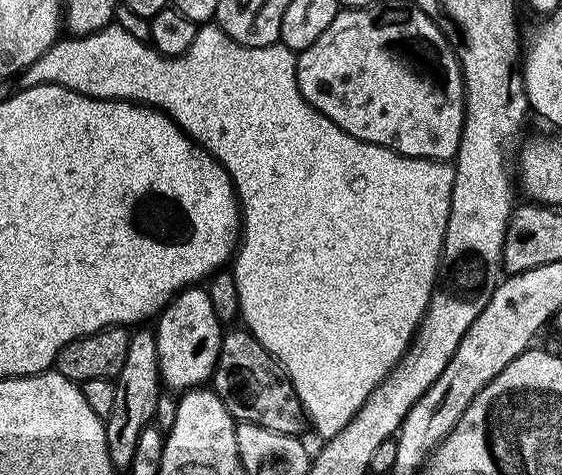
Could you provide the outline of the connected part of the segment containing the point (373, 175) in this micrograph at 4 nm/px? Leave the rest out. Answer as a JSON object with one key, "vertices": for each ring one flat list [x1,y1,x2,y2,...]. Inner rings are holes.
{"vertices":[[109,23,96,33,87,33,85,37,73,36,72,41,57,40,30,67,19,74,20,89,29,89,39,85,61,85,70,91,78,91,87,97,110,99,111,101,134,101,151,105,167,113,183,133,201,145,222,168,228,172,228,178,236,189,236,200,240,210,242,228,238,238,238,248,230,265,230,272,236,280,238,299,240,300,239,316,249,333,253,333,270,351,272,356,283,365,288,377,292,380,294,391,304,408,307,424,316,428,320,439,338,435,346,423,366,403,372,388,404,358,416,335,416,328,428,310,432,290,436,287,440,255,444,251,446,223,450,215,450,195,454,183,454,168,443,161,427,161,417,157,403,157,392,149,374,143,354,139,346,131,338,128,333,121,326,119,302,95,296,78,297,54,282,44,266,47,246,47,225,35,215,23,204,23,194,35,194,43,180,57,163,57,148,41,134,39,134,35,122,31,122,27]]}

